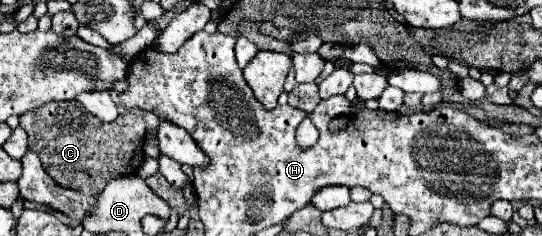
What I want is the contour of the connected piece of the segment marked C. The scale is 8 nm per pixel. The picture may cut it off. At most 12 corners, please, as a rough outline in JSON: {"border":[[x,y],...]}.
{"border":[[76,100],[22,114],[52,180],[96,196],[144,160],[146,122]]}

